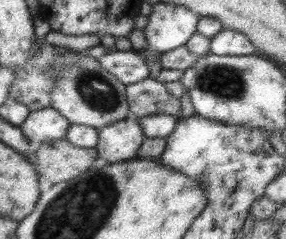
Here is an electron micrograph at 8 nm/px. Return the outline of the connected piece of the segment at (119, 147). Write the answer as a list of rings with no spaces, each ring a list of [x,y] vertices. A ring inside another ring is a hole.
[[[133,116],[100,128],[98,136],[95,149],[99,157],[104,158],[105,164],[118,164],[136,159],[140,144],[147,137]]]

